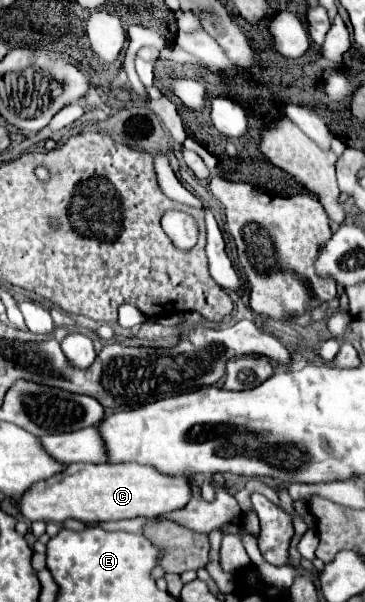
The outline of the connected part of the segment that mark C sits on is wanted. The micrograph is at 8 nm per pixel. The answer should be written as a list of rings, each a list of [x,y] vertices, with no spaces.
[[[136,462],[128,464],[70,464],[64,472],[34,484],[22,498],[20,498],[20,512],[30,520],[52,520],[52,522],[64,522],[66,518],[76,518],[84,524],[98,524],[108,520],[122,520],[122,518],[156,518],[174,510],[184,508],[192,498],[192,476],[168,476],[154,470],[154,466],[142,466]]]

